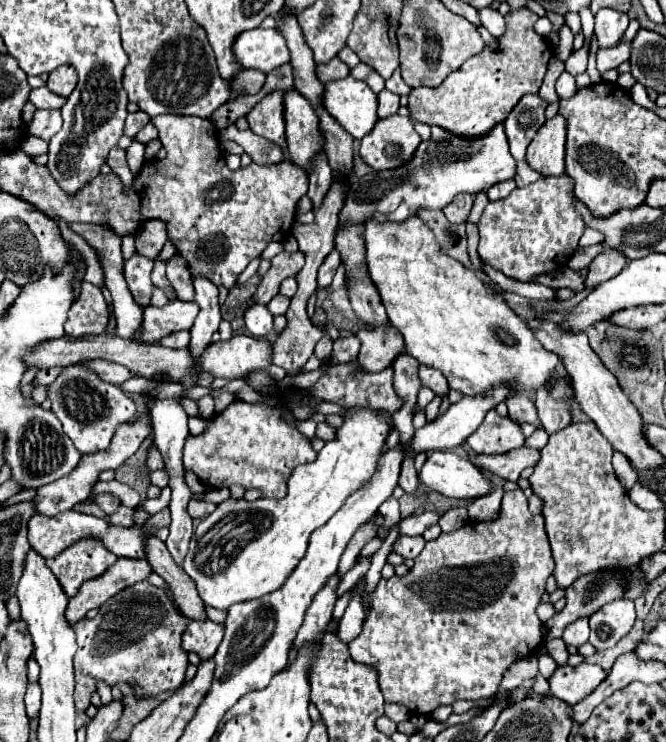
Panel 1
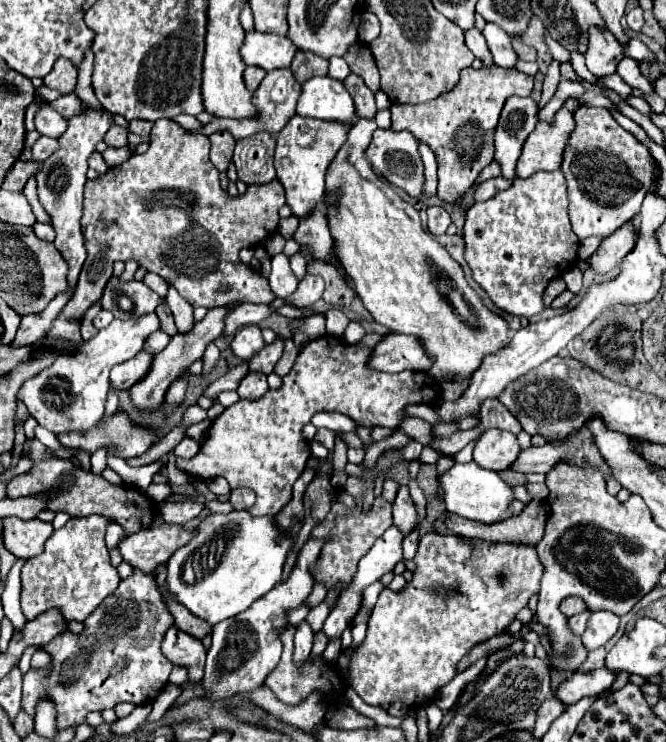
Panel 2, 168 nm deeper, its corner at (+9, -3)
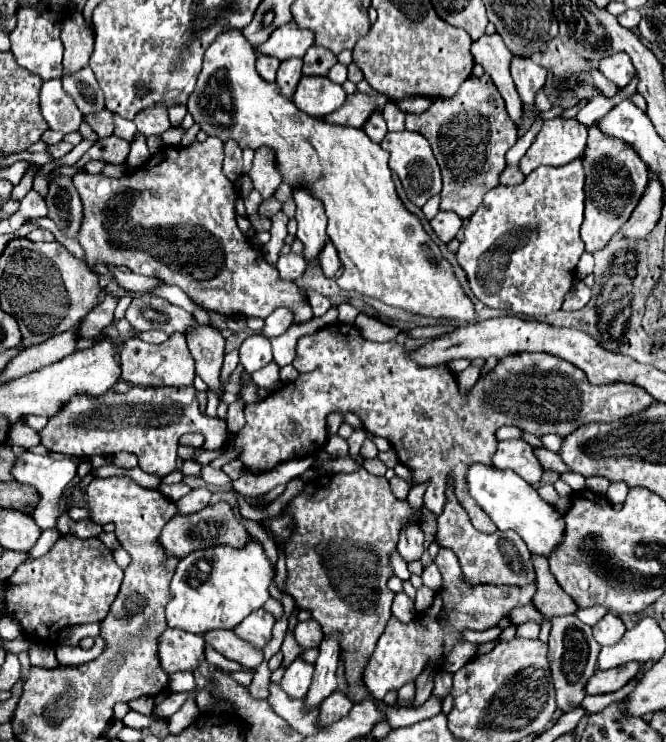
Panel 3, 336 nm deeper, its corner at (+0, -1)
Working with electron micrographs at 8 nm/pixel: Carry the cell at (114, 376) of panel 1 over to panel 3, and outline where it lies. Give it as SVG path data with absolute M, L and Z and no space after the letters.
M172 334L166 342L152 346L142 342L140 338L128 340L120 352L122 356L122 380L132 386L190 386L196 378L194 370L194 358L188 352L186 336L184 334Z

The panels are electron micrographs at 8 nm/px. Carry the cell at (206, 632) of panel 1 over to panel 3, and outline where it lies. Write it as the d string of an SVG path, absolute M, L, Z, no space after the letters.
M168 628L158 638L158 660L168 675L178 671L192 672L204 660L204 638L194 636L190 632L178 632L178 630Z

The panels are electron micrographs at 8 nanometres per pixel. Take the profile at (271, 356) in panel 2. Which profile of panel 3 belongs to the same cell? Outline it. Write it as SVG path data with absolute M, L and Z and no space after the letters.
M270 362L270 364L264 366L262 370L254 372L254 374L252 374L252 380L254 380L260 388L272 392L272 390L276 388L276 382L278 382L278 372L280 372L280 368L278 368L274 362Z

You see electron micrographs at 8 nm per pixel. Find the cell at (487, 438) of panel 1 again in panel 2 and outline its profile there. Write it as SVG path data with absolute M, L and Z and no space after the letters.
M489 428L479 434L473 448L473 460L487 470L507 470L519 452L521 448L515 434Z

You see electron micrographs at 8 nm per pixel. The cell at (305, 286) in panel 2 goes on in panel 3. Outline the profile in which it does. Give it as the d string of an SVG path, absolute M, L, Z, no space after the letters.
M278 308L264 320L264 328L260 334L266 338L276 338L284 334L290 328L290 324L292 324L292 312L288 308Z

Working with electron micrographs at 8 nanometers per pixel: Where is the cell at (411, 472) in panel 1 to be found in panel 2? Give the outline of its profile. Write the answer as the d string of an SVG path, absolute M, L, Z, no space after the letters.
M399 486L397 498L393 502L393 524L407 534L415 524L417 524L417 512L415 512L415 504L411 500L409 488L407 486Z

